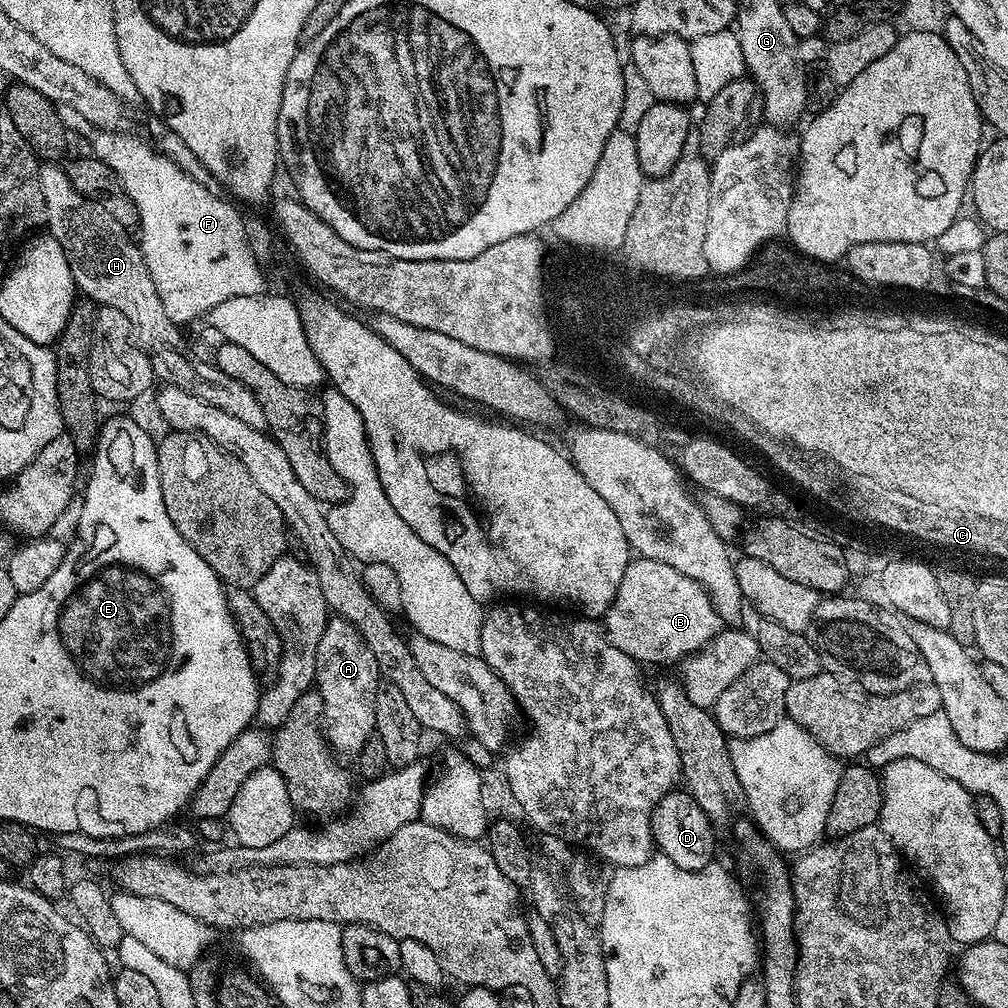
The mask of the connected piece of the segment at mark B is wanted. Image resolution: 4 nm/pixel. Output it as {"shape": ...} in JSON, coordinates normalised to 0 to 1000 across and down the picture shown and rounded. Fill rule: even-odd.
{"shape":[[[627,554],[621,562],[621,569],[617,569],[613,589],[609,589],[609,597],[597,613],[597,622],[605,638],[613,641],[617,649],[642,661],[663,659],[666,655],[678,656],[680,651],[685,651],[704,639],[715,627],[716,618],[712,606],[705,599],[702,587],[688,574],[675,569],[673,565],[658,558]]]}

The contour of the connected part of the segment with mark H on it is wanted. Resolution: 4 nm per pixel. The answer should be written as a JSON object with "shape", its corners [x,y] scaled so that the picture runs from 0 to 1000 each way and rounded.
{"shape":[[[44,161],[40,164],[40,184],[42,185],[42,196],[46,200],[47,233],[52,234],[65,248],[65,256],[69,260],[69,272],[73,272],[73,280],[76,287],[86,297],[96,303],[121,308],[125,315],[129,315],[131,335],[135,342],[149,355],[152,374],[163,381],[172,381],[181,387],[188,387],[192,395],[200,395],[200,399],[208,399],[210,403],[216,403],[218,407],[224,407],[232,415],[240,415],[249,425],[261,426],[262,405],[256,399],[256,395],[240,379],[228,375],[228,371],[220,371],[213,361],[196,359],[189,346],[188,338],[183,337],[180,322],[173,320],[161,304],[161,296],[157,296],[157,288],[153,284],[153,276],[149,276],[149,268],[145,268],[143,254],[139,251],[139,243],[134,237],[126,238],[125,228],[108,212],[102,204],[97,204],[89,196],[77,192],[73,188],[73,181],[69,181],[66,170],[59,162]]]}

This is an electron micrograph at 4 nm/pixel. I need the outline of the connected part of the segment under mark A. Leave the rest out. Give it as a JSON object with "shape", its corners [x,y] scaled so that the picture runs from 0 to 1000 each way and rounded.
{"shape":[[[336,613],[326,614],[323,625],[319,625],[319,637],[315,637],[315,653],[313,654],[313,686],[319,692],[319,721],[321,733],[334,751],[352,752],[356,750],[359,740],[373,724],[373,686],[379,677],[375,657],[371,657],[371,649],[367,649],[367,641],[355,629],[355,625],[347,617]]]}

